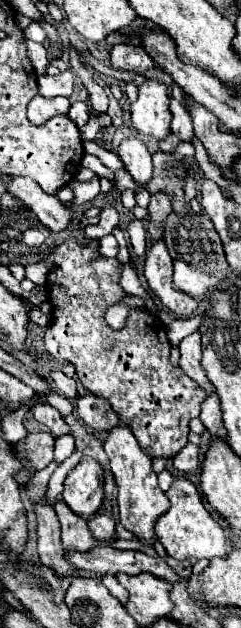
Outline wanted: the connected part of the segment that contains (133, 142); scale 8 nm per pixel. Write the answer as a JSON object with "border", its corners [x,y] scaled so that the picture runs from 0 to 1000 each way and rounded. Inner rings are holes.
{"border":[[[535,218],[502,228],[494,234],[494,250],[519,260],[519,269],[568,291],[560,301],[560,320],[577,330],[610,330],[627,307],[610,301],[635,275],[635,260],[627,260],[627,244],[610,240],[602,228],[577,218]]]}

